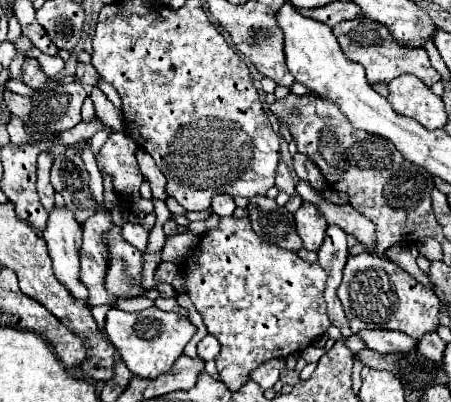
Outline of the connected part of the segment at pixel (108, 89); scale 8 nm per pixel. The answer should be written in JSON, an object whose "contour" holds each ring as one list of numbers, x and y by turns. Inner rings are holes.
{"contour":[[100,78,96,86,98,86,98,88,100,88,100,90,106,94,106,96,108,96,108,100,110,100,110,102,112,102,112,104,114,104,118,110,122,108,122,104,120,104,120,96,116,94,116,90,114,90,114,88,112,88,112,86,110,86,106,80,102,80,102,78]]}

